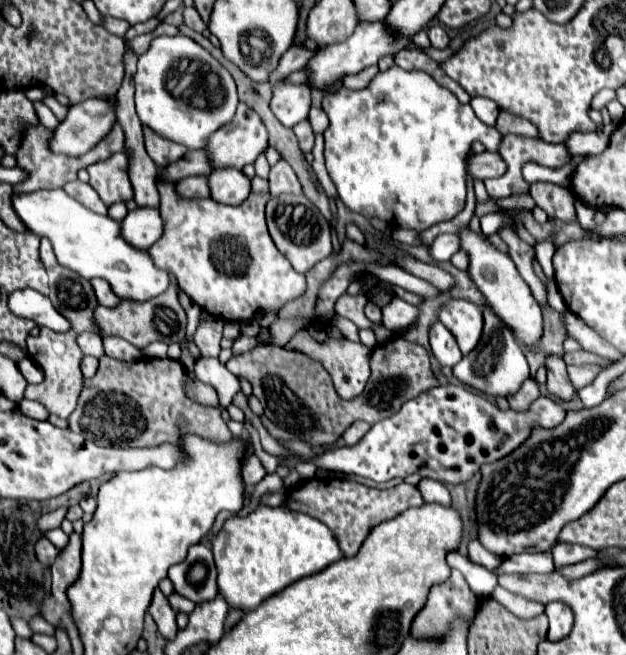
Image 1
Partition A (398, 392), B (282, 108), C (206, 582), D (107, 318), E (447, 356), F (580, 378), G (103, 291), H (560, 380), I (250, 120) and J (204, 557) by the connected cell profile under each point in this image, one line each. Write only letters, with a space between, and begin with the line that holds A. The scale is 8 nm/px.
A
B
C J
D
E
F
G
H
I

